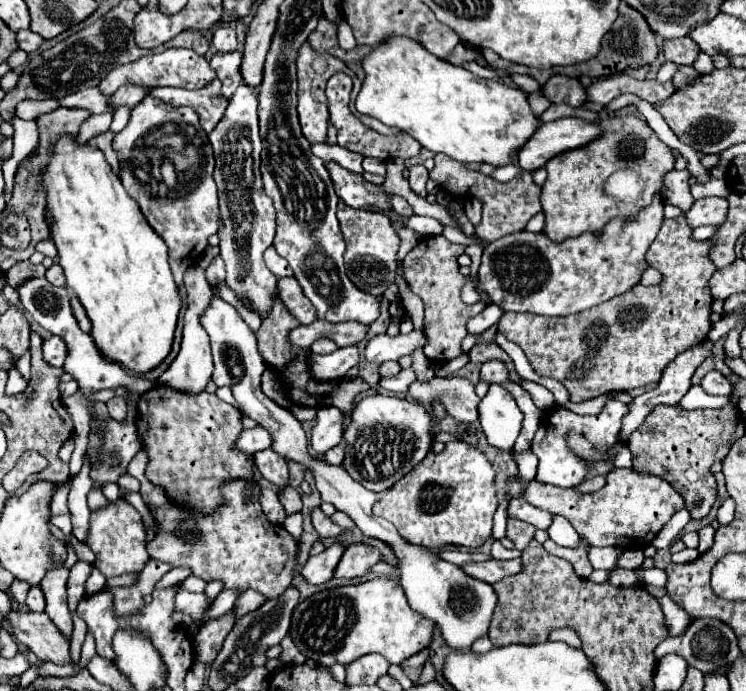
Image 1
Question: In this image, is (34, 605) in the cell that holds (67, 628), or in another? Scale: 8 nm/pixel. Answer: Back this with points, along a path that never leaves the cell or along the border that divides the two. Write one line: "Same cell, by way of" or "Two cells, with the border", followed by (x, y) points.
Two cells, with the border (40, 585), (46, 600), (45, 611)

